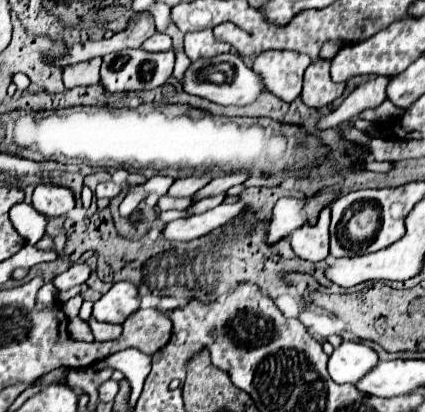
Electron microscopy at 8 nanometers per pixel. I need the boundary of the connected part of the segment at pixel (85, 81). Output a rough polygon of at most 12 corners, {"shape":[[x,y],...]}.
{"shape":[[101,58],[63,70],[67,88],[99,84]]}

